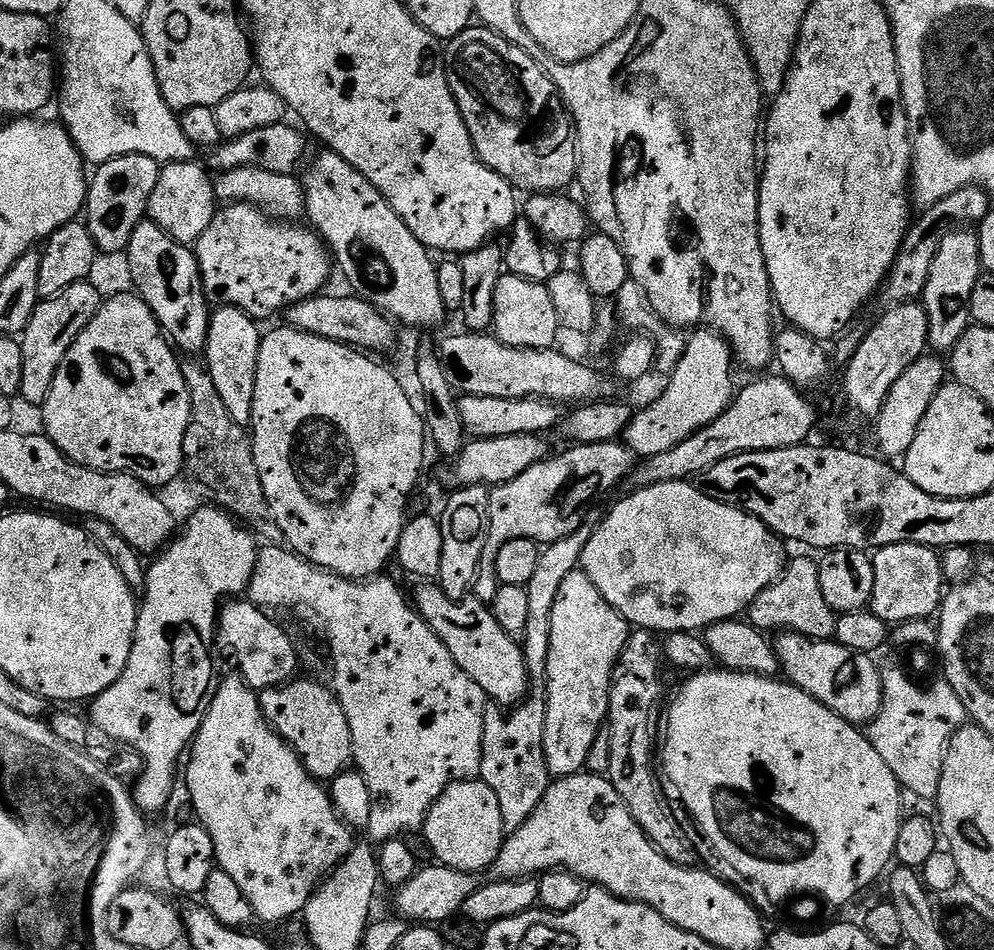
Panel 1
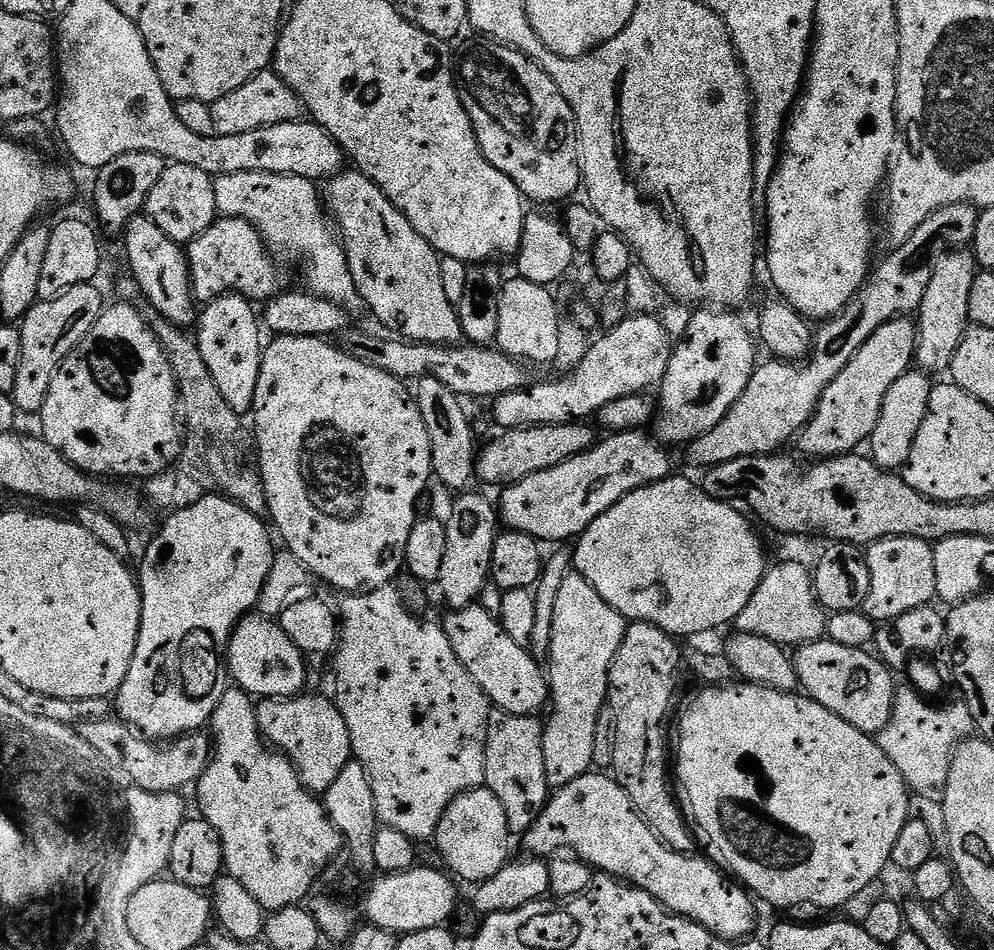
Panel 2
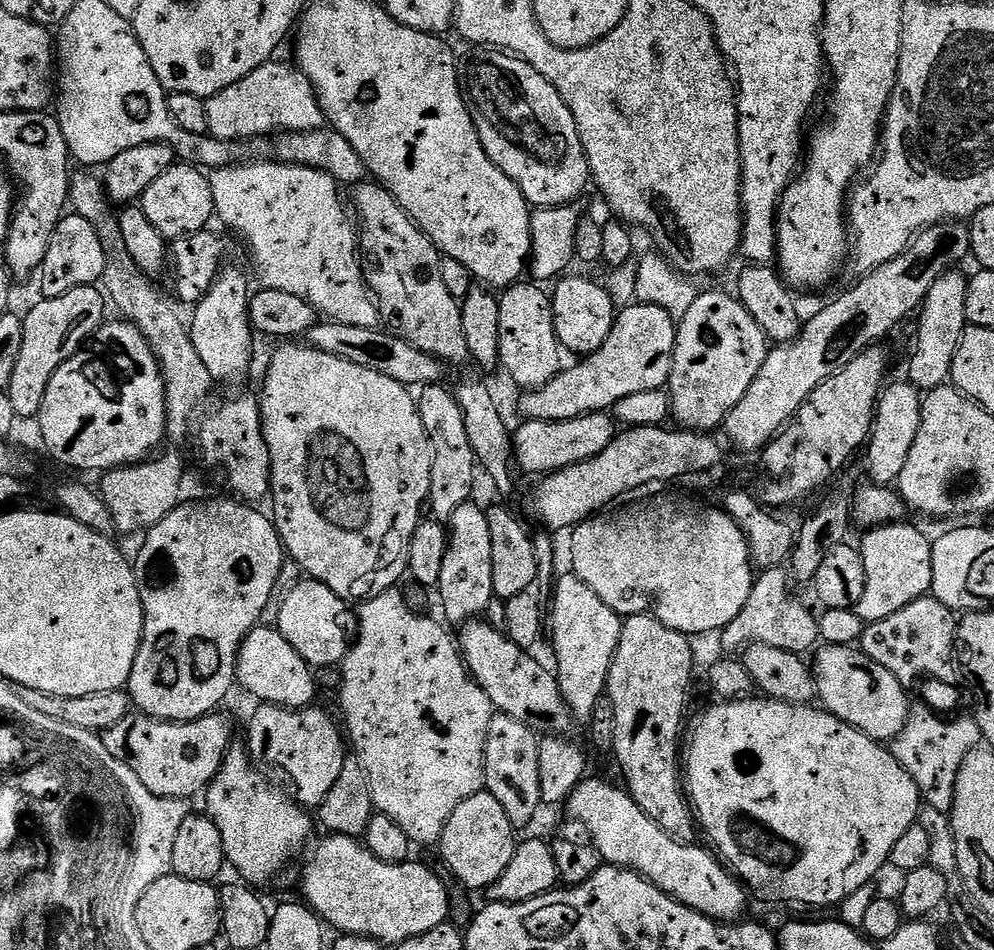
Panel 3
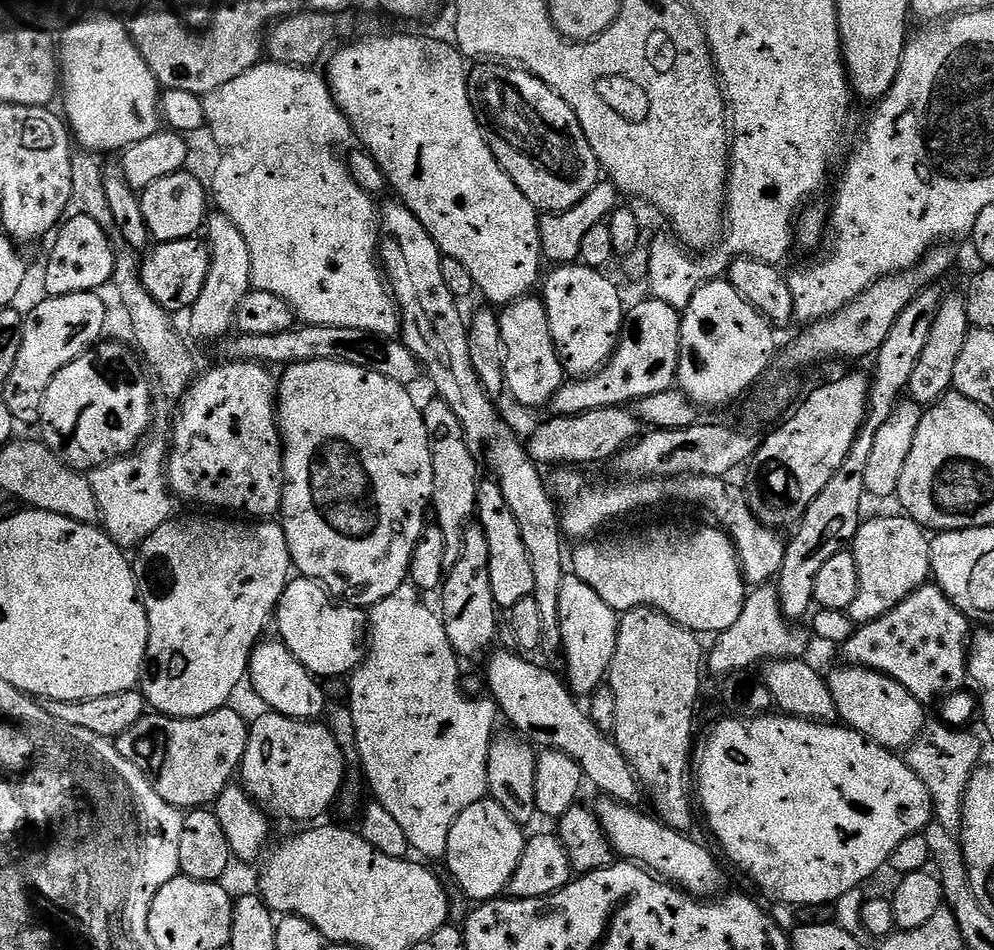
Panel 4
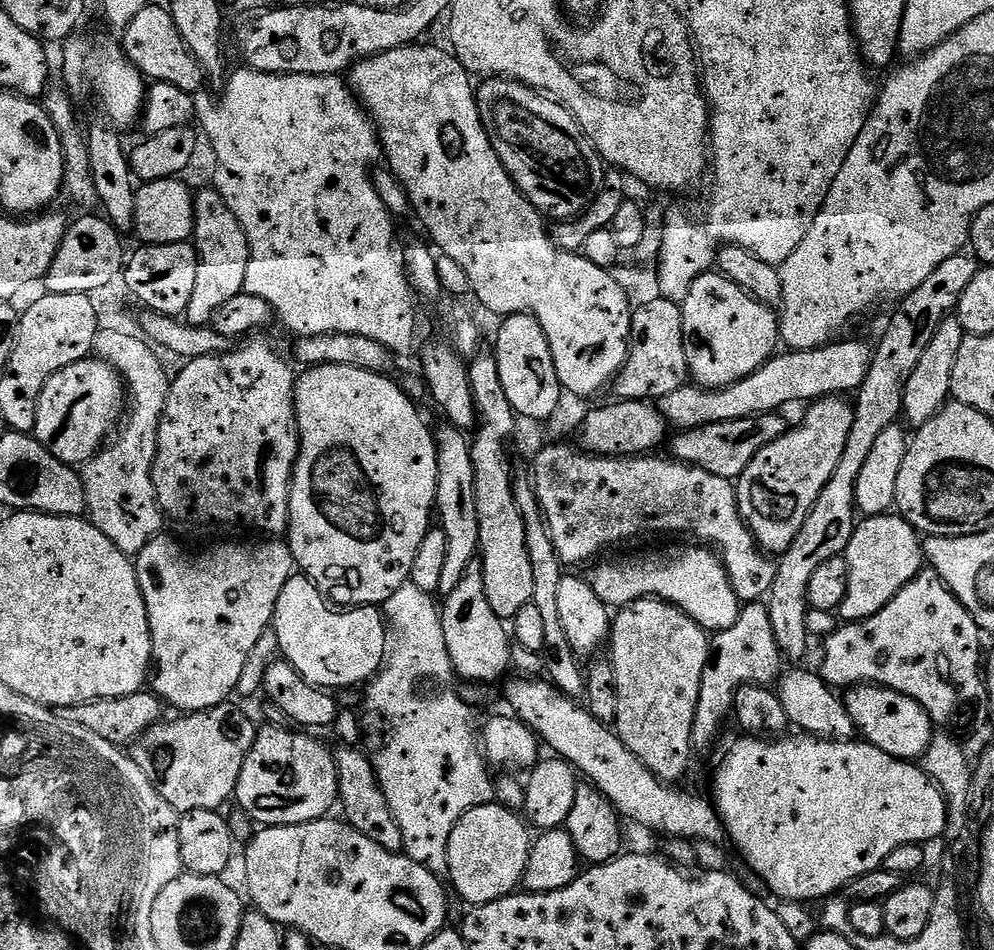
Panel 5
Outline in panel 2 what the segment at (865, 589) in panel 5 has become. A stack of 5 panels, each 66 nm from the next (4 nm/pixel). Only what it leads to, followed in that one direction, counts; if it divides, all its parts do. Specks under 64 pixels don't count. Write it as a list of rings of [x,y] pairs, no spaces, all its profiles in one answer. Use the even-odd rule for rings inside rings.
[[[890,536],[867,545],[866,559],[870,570],[870,594],[866,594],[862,611],[871,621],[888,623],[910,610],[927,607],[937,597],[933,545],[929,541]]]

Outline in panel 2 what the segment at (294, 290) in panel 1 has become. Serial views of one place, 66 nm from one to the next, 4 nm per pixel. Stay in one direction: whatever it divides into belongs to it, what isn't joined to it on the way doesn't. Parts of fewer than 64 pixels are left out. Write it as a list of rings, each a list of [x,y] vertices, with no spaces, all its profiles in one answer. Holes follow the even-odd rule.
[[[233,216],[218,218],[201,236],[187,244],[186,255],[192,275],[192,295],[201,305],[229,294],[244,296],[253,302],[267,302],[281,291],[277,261],[266,251],[260,231],[245,220]]]

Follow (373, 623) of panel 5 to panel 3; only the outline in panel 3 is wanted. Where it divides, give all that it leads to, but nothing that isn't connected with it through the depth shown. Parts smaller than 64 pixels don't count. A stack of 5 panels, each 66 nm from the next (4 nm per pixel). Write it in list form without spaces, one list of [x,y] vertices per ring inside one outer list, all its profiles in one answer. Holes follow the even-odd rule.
[[[311,578],[301,579],[296,587],[285,596],[288,597],[278,604],[275,627],[280,629],[286,642],[290,642],[290,646],[294,646],[294,650],[298,650],[298,654],[302,654],[302,658],[313,669],[328,668],[331,664],[333,666],[339,665],[350,647],[350,632],[348,636],[349,605],[338,594],[334,594],[334,590],[330,590],[325,584],[320,584]]]

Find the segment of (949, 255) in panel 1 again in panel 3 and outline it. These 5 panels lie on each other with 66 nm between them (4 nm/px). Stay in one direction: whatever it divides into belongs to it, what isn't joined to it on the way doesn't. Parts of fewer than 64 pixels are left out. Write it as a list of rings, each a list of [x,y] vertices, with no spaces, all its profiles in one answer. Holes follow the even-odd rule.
[[[960,270],[947,272],[946,275],[934,286],[930,286],[930,294],[926,294],[924,303],[920,305],[918,321],[920,325],[916,328],[916,349],[912,352],[912,357],[908,360],[907,383],[913,384],[915,388],[920,389],[921,393],[927,394],[933,392],[935,388],[945,387],[949,383],[952,374],[952,363],[954,354],[964,337],[965,328],[969,327],[966,318],[966,290],[968,289],[969,277],[963,276]]]

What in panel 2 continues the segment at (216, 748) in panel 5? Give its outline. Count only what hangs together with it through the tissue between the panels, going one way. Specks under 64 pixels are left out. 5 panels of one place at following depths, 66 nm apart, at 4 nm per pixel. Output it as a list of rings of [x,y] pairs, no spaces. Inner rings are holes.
[[[119,718],[91,720],[78,725],[81,738],[94,746],[102,758],[111,765],[120,767],[142,790],[147,792],[174,792],[195,785],[212,759],[212,741],[204,734],[177,736],[175,740],[157,742],[149,740],[135,728]]]

